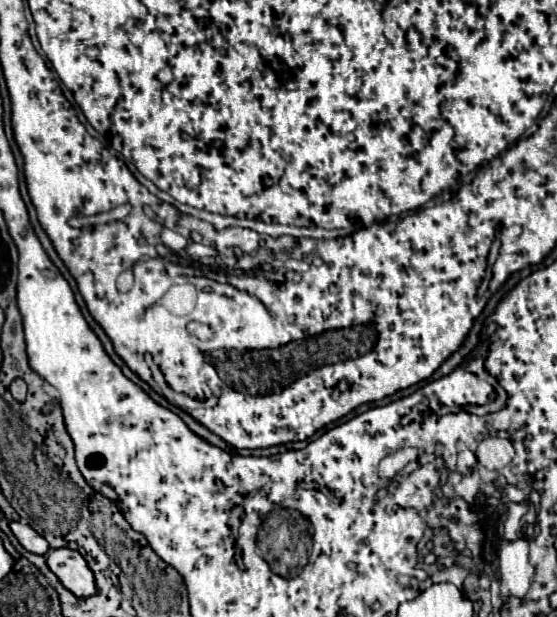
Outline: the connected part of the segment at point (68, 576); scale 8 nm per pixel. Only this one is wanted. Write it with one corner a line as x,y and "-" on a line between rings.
53,549
47,555
47,565
73,595
91,597
97,593
95,575
79,551

